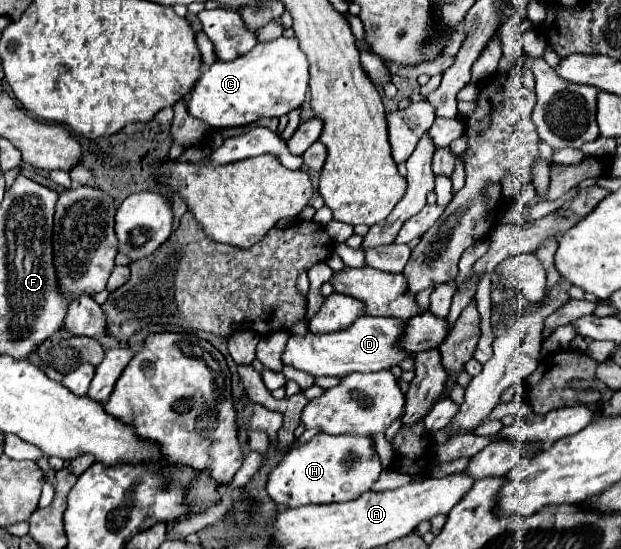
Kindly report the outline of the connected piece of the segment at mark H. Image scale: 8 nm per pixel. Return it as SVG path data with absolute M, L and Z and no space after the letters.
M316 434L310 442L296 444L290 452L286 452L280 464L270 472L266 490L276 504L290 508L304 504L346 502L368 492L380 472L382 464L372 438Z

